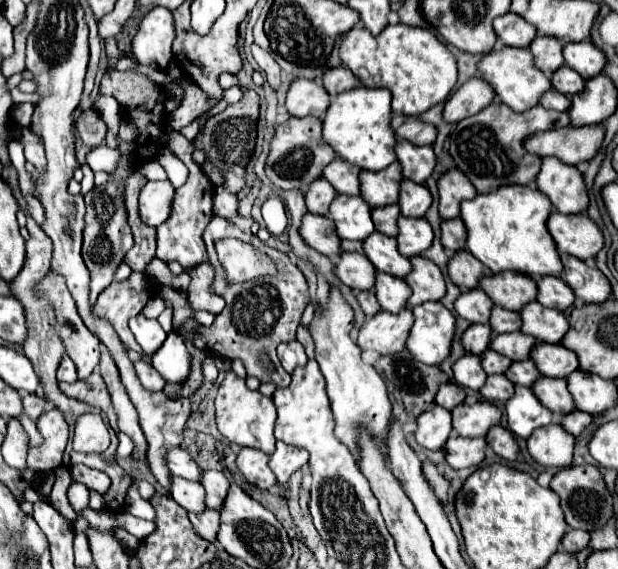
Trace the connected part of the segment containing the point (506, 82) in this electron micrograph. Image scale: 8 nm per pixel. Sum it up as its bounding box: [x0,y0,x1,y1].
[479,47,551,113]

